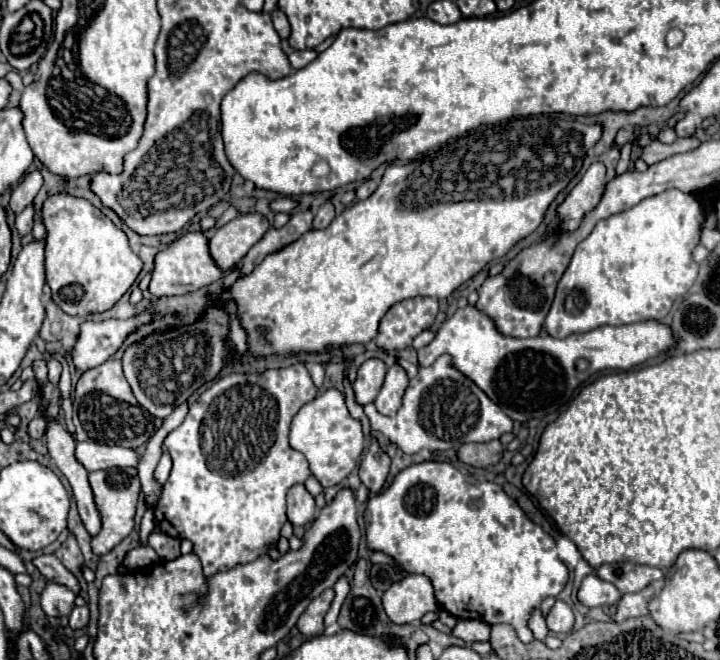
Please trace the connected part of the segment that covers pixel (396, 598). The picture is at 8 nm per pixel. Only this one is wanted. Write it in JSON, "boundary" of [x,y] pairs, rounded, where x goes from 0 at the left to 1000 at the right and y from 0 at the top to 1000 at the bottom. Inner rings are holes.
{"boundary":[[[567,870],[531,900],[531,915],[547,945],[575,945],[592,927],[606,927],[608,915],[597,879],[586,870]]]}

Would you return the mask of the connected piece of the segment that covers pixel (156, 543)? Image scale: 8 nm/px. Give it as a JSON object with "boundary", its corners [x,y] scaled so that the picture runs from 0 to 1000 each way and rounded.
{"boundary":[[[211,806],[206,815],[206,824],[217,833],[217,839],[225,848],[242,848],[250,842],[250,818],[236,815],[228,806]]]}

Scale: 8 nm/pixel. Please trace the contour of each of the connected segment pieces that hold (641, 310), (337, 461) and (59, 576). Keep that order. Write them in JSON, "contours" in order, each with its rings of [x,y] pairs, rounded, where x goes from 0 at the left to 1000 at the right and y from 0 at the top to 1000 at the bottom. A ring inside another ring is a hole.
{"contours":[[[[931,288],[931,291],[919,291],[919,294],[914,294],[914,297],[897,300],[897,303],[892,303],[889,309],[878,312],[875,318],[867,318],[867,321],[861,321],[861,324],[853,324],[853,327],[847,327],[844,333],[833,333],[833,336],[828,339],[828,345],[822,348],[822,355],[819,355],[814,364],[808,364],[808,367],[803,370],[803,376],[800,376],[800,382],[797,382],[797,388],[794,388],[792,403],[786,406],[781,424],[775,427],[769,458],[767,458],[764,473],[761,473],[761,479],[758,479],[758,485],[756,485],[758,503],[761,503],[764,509],[769,509],[769,512],[786,512],[786,509],[792,509],[792,506],[817,503],[817,500],[825,500],[825,497],[839,494],[839,491],[864,494],[864,491],[892,488],[892,485],[903,485],[903,482],[919,485],[919,482],[931,473],[936,455],[939,455],[942,448],[950,448],[950,445],[958,439],[958,433],[964,430],[964,424],[967,424],[969,400],[961,394],[961,379],[964,379],[964,373],[969,370],[972,336],[975,336],[975,297],[972,297],[972,294],[950,294],[950,291],[944,291],[944,288]]],[[[456,588],[450,597],[442,597],[431,612],[422,612],[408,630],[403,645],[403,676],[425,691],[433,718],[450,739],[456,739],[472,733],[494,709],[506,685],[508,667],[503,658],[503,642],[500,636],[486,630],[475,594],[469,594],[467,588]]],[[[75,839],[50,842],[50,845],[44,845],[44,855],[47,855],[47,858],[53,861],[53,867],[61,870],[67,879],[78,879],[78,882],[94,888],[97,894],[103,894],[103,897],[108,900],[108,879],[106,879],[106,873],[97,870]]]]}

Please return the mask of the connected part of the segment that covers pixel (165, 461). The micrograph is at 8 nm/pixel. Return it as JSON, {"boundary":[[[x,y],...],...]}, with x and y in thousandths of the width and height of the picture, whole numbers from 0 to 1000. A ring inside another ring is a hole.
{"boundary":[[[228,682],[228,688],[225,688],[222,700],[219,700],[217,712],[214,712],[214,724],[217,724],[217,730],[219,730],[219,733],[228,733],[228,730],[231,730],[233,718],[236,718],[236,709],[239,709],[239,697],[236,697],[233,685]]]}

